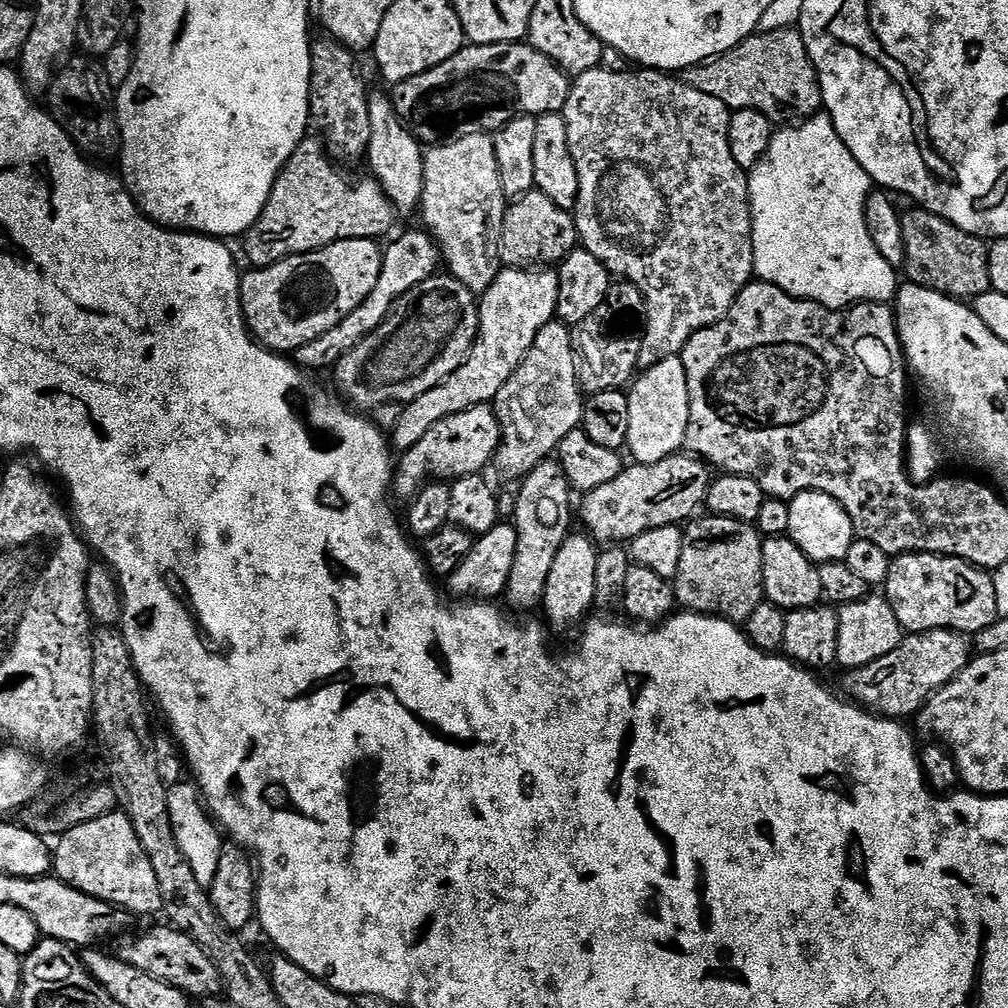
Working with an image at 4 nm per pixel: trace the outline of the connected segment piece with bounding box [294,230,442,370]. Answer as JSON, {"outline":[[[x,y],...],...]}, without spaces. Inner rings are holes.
{"outline":[[[427,231],[404,232],[389,248],[383,249],[384,261],[382,262],[382,274],[378,274],[378,286],[370,290],[370,298],[358,306],[358,310],[351,312],[338,326],[333,326],[331,330],[326,330],[326,334],[318,334],[314,342],[306,342],[294,354],[295,363],[299,364],[305,370],[311,368],[328,368],[331,369],[344,355],[362,338],[366,338],[371,332],[383,322],[390,314],[390,310],[414,286],[426,282],[431,276],[437,275],[438,269],[442,264],[440,249],[435,240]],[[437,267],[437,268],[436,268]]]}

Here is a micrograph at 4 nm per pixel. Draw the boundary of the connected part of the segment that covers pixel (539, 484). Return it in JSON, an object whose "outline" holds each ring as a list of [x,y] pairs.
{"outline":[[[559,459],[543,460],[519,481],[520,493],[514,496],[514,523],[518,534],[518,550],[514,553],[514,566],[510,569],[510,582],[506,600],[516,608],[532,608],[541,603],[546,590],[546,578],[562,542],[573,531],[574,489],[568,483],[566,470]]]}

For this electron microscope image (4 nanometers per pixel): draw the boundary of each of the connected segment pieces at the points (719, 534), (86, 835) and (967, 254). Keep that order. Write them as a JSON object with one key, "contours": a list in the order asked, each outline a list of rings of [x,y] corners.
{"contours":[[[[704,514],[699,518],[693,519],[691,523],[683,529],[683,534],[682,558],[678,561],[678,574],[674,581],[677,605],[679,605],[681,609],[689,612],[698,612],[701,616],[718,616],[722,620],[731,620],[732,623],[737,626],[743,625],[744,621],[750,618],[750,614],[754,614],[754,610],[758,610],[758,606],[765,603],[764,583],[762,582],[762,546],[764,545],[764,540],[760,533],[756,531],[755,527],[753,527],[749,521],[735,520],[729,516],[713,516],[711,514]]],[[[120,810],[82,822],[63,833],[54,844],[54,875],[82,894],[105,900],[128,914],[137,912],[148,916],[164,907],[158,878],[154,878],[154,866],[150,866],[150,858],[146,858],[138,834],[134,834],[132,819]]],[[[923,206],[913,209],[913,212],[905,211],[900,218],[906,246],[904,268],[908,272],[907,279],[923,288],[965,302],[975,301],[976,297],[991,292],[989,245],[981,237],[954,226]]]]}

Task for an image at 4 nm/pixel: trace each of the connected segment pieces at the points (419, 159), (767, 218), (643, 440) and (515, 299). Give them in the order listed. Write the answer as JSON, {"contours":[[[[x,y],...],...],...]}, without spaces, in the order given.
{"contours":[[[[369,91],[370,106],[370,146],[366,164],[372,167],[371,175],[380,184],[380,189],[388,196],[397,213],[416,212],[420,206],[424,189],[424,153],[419,140],[416,139],[402,118],[398,118],[398,110],[394,110],[394,102],[387,91]]],[[[817,114],[810,117],[809,120],[801,120],[791,126],[784,126],[779,130],[773,131],[772,141],[766,150],[766,154],[762,154],[762,158],[752,167],[748,177],[748,197],[752,203],[752,245],[754,246],[753,273],[755,273],[763,283],[778,286],[786,294],[797,296],[800,300],[812,300],[816,304],[821,304],[827,308],[850,308],[853,304],[888,304],[889,302],[895,301],[898,295],[898,283],[896,284],[896,276],[898,276],[897,269],[892,268],[890,262],[886,262],[886,258],[882,258],[882,254],[878,254],[878,246],[874,246],[874,238],[870,238],[870,230],[866,230],[866,214],[864,213],[864,207],[868,201],[868,193],[873,191],[873,188],[872,179],[866,174],[866,170],[862,170],[862,166],[858,166],[854,154],[850,154],[850,150],[846,150],[846,142],[842,142],[842,138],[838,138],[838,130],[834,130],[834,122],[827,114]]],[[[671,356],[643,369],[631,381],[630,388],[634,393],[634,414],[630,418],[630,434],[626,448],[627,451],[632,451],[631,459],[637,464],[657,464],[662,462],[662,458],[677,455],[684,448],[686,426],[690,422],[690,394],[686,386],[686,366],[680,361],[680,357]]],[[[544,266],[505,267],[496,275],[492,285],[479,297],[480,329],[462,366],[458,366],[458,370],[454,370],[454,374],[450,374],[441,384],[426,390],[426,394],[399,409],[400,417],[390,431],[390,444],[397,453],[408,452],[422,442],[426,430],[430,430],[430,426],[438,426],[442,418],[450,418],[450,414],[462,414],[462,410],[495,401],[498,390],[506,386],[510,374],[518,370],[530,346],[534,346],[538,330],[542,330],[542,326],[555,317],[559,281],[559,275]]]]}

